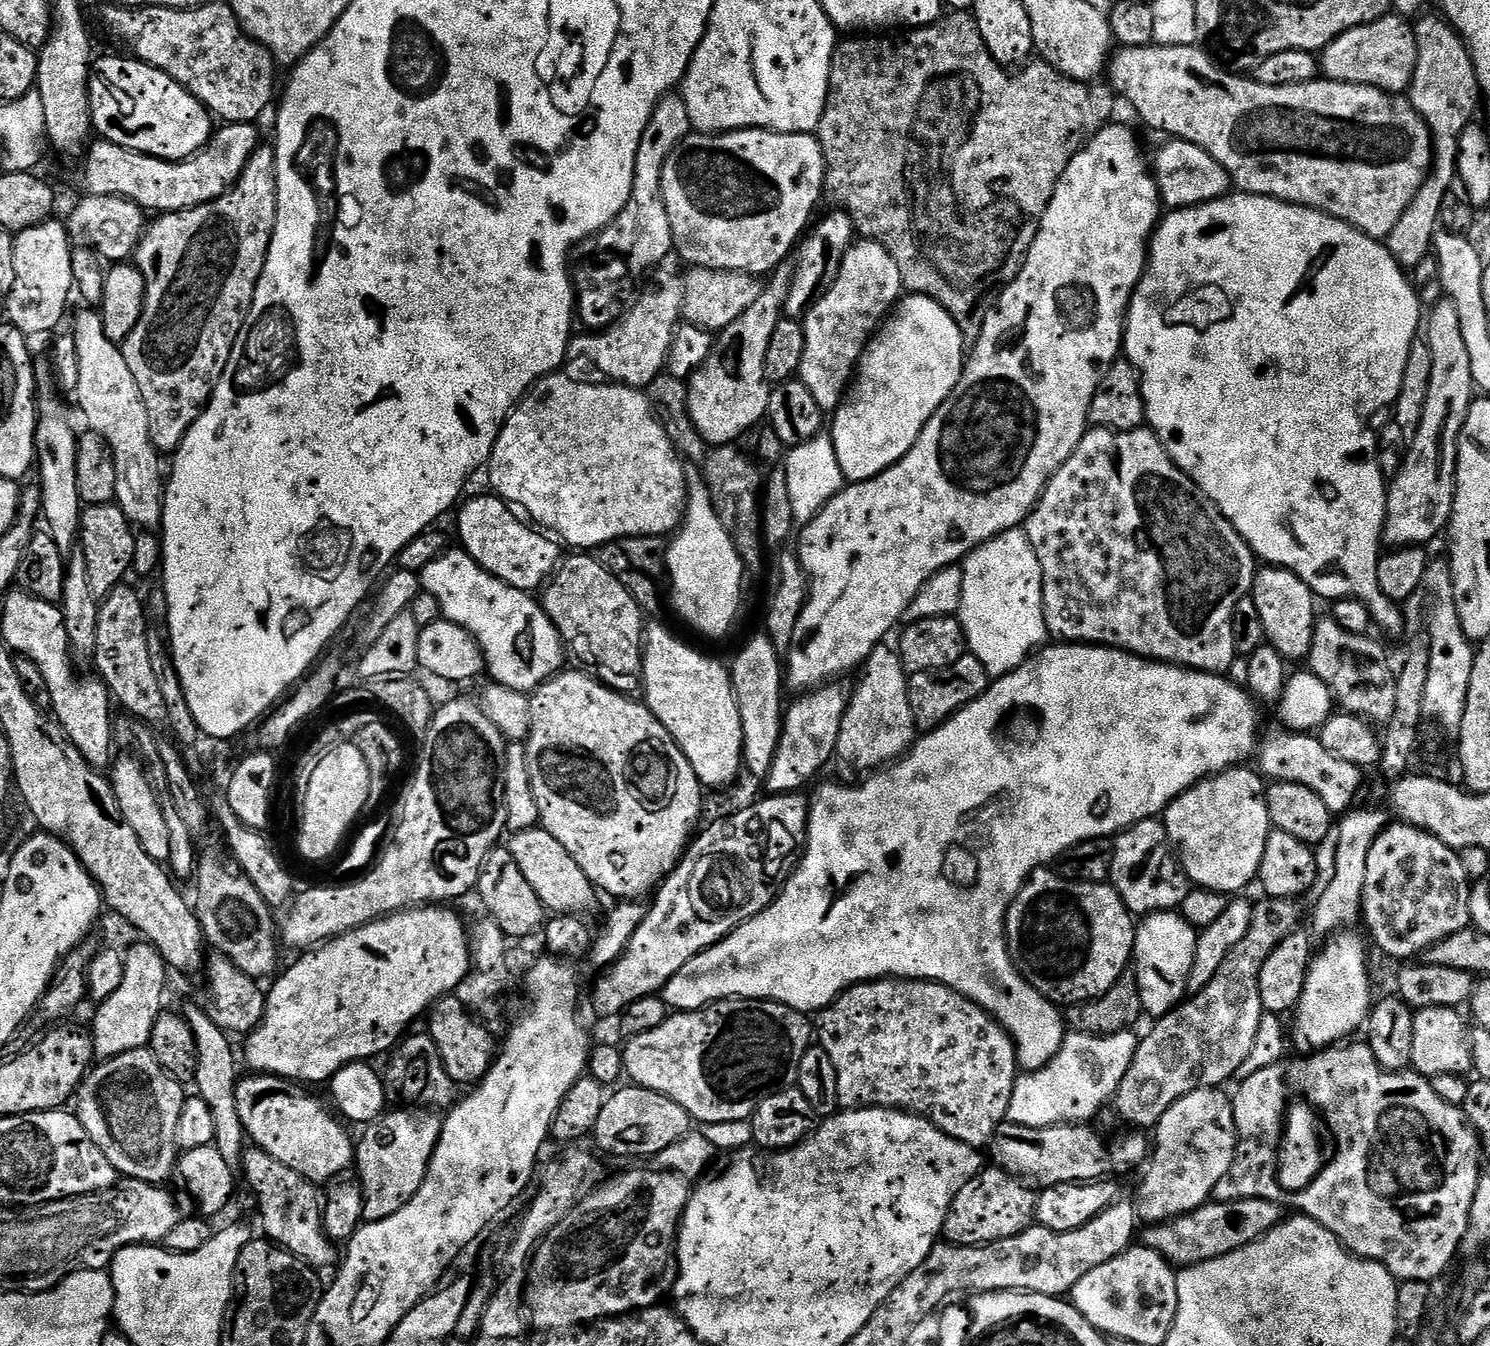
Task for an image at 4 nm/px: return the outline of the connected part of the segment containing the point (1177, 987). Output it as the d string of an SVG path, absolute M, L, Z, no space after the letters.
M1175 911L1153 912L1139 921L1136 929L1134 971L1144 1012L1152 1015L1152 1018L1166 1015L1189 995L1188 979L1196 957L1197 935L1197 929Z

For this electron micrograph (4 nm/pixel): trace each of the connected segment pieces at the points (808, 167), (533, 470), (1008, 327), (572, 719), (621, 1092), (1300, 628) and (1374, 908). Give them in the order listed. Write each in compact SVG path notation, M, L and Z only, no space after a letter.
M742 128L739 132L722 132L719 134L696 132L689 134L677 146L674 154L670 154L670 158L666 158L666 166L662 170L662 198L666 202L666 214L670 218L672 246L675 255L680 255L685 260L685 265L688 266L713 268L723 272L746 272L748 275L757 278L763 277L763 272L765 274L775 272L779 264L785 263L793 255L798 241L805 235L806 229L813 219L812 211L815 210L816 203L819 202L820 196L823 197L824 195L822 146L815 135L807 132L769 132L767 128Z
M553 374L544 377L543 380L538 380L535 388L512 409L507 420L504 421L504 429L498 434L492 456L486 465L488 480L492 483L491 491L509 505L517 509L525 508L533 516L531 517L533 521L541 520L545 524L543 525L545 529L553 528L553 530L548 530L555 533L565 545L568 543L572 550L595 550L602 547L603 544L622 542L627 536L663 537L666 534L664 532L675 533L684 518L688 499L688 483L684 480L684 464L681 457L676 447L670 442L663 424L657 420L647 395L641 389L630 388L627 384L615 382L583 384L580 380L571 380L568 376L560 375Z
M1109 122L1086 147L1078 153L1066 166L1058 186L1054 190L1054 198L1050 198L1050 206L1040 223L1038 234L1030 246L1028 256L1024 260L1022 270L1014 278L1012 284L1004 287L1003 294L996 302L995 308L988 313L986 326L982 326L982 334L971 349L964 365L964 372L954 390L938 406L938 410L926 422L922 434L914 442L914 446L897 464L881 472L869 480L858 480L841 488L840 492L824 507L809 524L803 525L800 532L800 548L798 555L801 564L808 572L810 587L808 602L804 605L798 618L798 626L794 626L792 649L786 653L786 684L789 689L811 690L819 688L840 678L843 672L851 668L859 669L878 645L885 643L888 631L904 620L904 612L914 602L918 590L938 570L959 565L965 556L969 556L978 544L992 540L998 534L1008 532L1012 528L1020 528L1032 513L1044 487L1050 482L1053 474L1065 464L1074 454L1080 439L1090 427L1088 411L1092 405L1098 386L1102 386L1102 378L1116 361L1121 359L1124 347L1124 326L1128 319L1128 306L1132 303L1132 295L1144 276L1148 267L1150 245L1153 235L1162 219L1162 201L1160 188L1156 185L1153 169L1144 161L1144 152L1140 149L1140 140L1124 124Z
M584 670L576 672L561 671L552 676L545 684L531 693L530 714L532 715L532 729L526 741L528 749L528 765L530 766L530 786L534 790L534 798L538 801L538 814L540 815L539 827L545 828L566 850L570 850L570 858L582 866L582 874L590 878L590 882L601 893L608 896L617 896L620 902L636 902L647 894L655 893L656 889L664 883L664 879L676 869L684 857L685 851L697 831L696 819L704 808L705 789L700 779L694 774L694 766L686 762L686 754L674 742L670 730L658 722L658 718L648 709L647 703L636 698L629 698L625 693L616 692L600 683L595 676Z
M639 1086L622 1087L617 1087L617 1092L613 1091L609 1095L602 1106L602 1114L598 1114L594 1141L596 1140L595 1147L601 1153L655 1158L662 1150L666 1150L666 1146L674 1146L674 1142L686 1138L693 1131L694 1121L691 1114L682 1110L682 1106L678 1106L678 1102L670 1097Z
M1264 566L1256 573L1250 598L1254 606L1258 606L1258 614L1262 614L1262 626L1267 643L1273 644L1289 662L1307 661L1312 650L1312 639L1318 619L1318 597L1310 590L1310 586L1306 586L1306 582L1302 582L1302 578L1298 578L1298 574L1290 570Z
M1389 823L1370 848L1370 862L1366 864L1362 924L1368 927L1367 935L1370 940L1372 935L1373 945L1376 943L1386 955L1396 960L1404 960L1400 962L1408 962L1419 957L1430 946L1458 934L1458 930L1472 924L1474 884L1468 879L1466 866L1462 866L1457 849L1446 846L1437 836L1431 836L1413 824L1395 823Z

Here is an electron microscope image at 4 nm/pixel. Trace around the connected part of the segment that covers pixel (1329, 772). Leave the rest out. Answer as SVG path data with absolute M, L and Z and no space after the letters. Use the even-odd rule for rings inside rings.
M1279 731L1268 741L1263 741L1258 752L1259 771L1272 782L1298 782L1302 786L1310 786L1310 790L1314 790L1314 794L1318 794L1334 814L1347 813L1357 803L1356 795L1364 784L1365 773L1362 769L1344 762L1342 758L1336 758L1330 750L1326 750L1326 746L1322 746L1319 735Z

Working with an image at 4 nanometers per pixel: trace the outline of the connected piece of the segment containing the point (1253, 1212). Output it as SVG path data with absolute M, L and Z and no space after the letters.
M1216 1200L1187 1212L1185 1216L1175 1216L1165 1224L1145 1227L1142 1244L1143 1247L1162 1254L1162 1258L1177 1269L1189 1268L1210 1262L1214 1258L1222 1258L1234 1250L1242 1250L1242 1246L1250 1246L1250 1242L1261 1240L1285 1219L1286 1213L1280 1207L1275 1200Z

